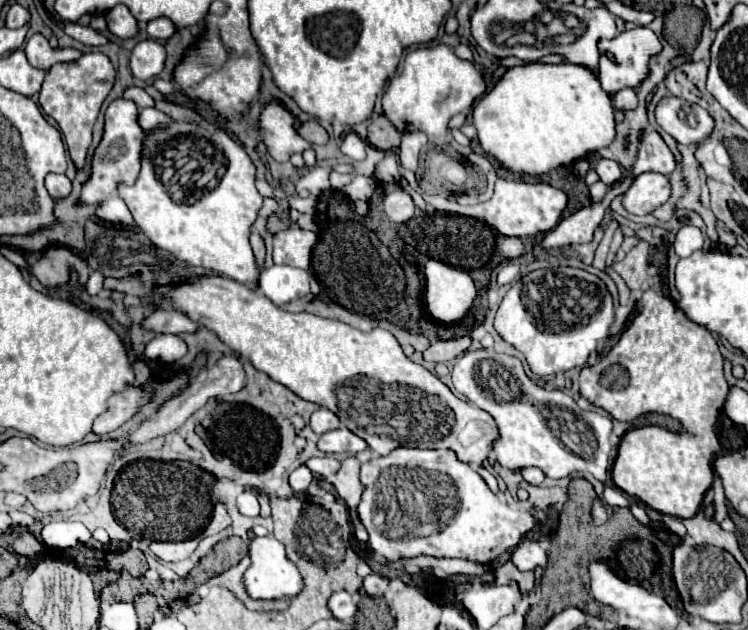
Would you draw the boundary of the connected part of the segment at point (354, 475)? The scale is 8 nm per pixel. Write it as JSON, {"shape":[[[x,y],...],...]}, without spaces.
{"shape":[[[353,456],[345,458],[341,462],[339,472],[333,478],[333,486],[335,486],[337,494],[347,502],[353,522],[357,520],[356,507],[359,504],[359,500],[361,500],[361,494],[363,494],[363,484],[359,480],[359,466],[361,464],[359,464],[357,458],[353,458]]]}

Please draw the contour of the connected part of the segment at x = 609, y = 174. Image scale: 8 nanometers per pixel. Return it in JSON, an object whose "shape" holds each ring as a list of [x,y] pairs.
{"shape":[[[599,158],[595,162],[595,172],[601,176],[601,180],[607,184],[607,186],[613,186],[615,182],[621,180],[621,168],[615,160],[607,160],[607,158]]]}

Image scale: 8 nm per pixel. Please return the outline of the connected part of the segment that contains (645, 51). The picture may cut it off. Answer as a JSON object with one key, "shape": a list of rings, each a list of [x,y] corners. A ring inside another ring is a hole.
{"shape":[[[635,28],[635,30],[625,30],[621,32],[617,38],[609,40],[609,42],[601,42],[603,50],[609,50],[615,54],[615,62],[611,62],[609,58],[601,58],[599,62],[599,82],[603,86],[605,92],[615,94],[625,86],[635,88],[637,84],[641,84],[647,76],[647,62],[653,54],[657,54],[661,50],[661,44],[657,40],[657,36],[653,34],[653,30],[649,28]]]}

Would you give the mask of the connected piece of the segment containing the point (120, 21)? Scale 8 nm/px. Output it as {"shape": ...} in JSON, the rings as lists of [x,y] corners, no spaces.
{"shape":[[[123,4],[113,6],[109,12],[105,12],[105,20],[107,20],[107,30],[117,38],[133,38],[137,34],[137,20]]]}

